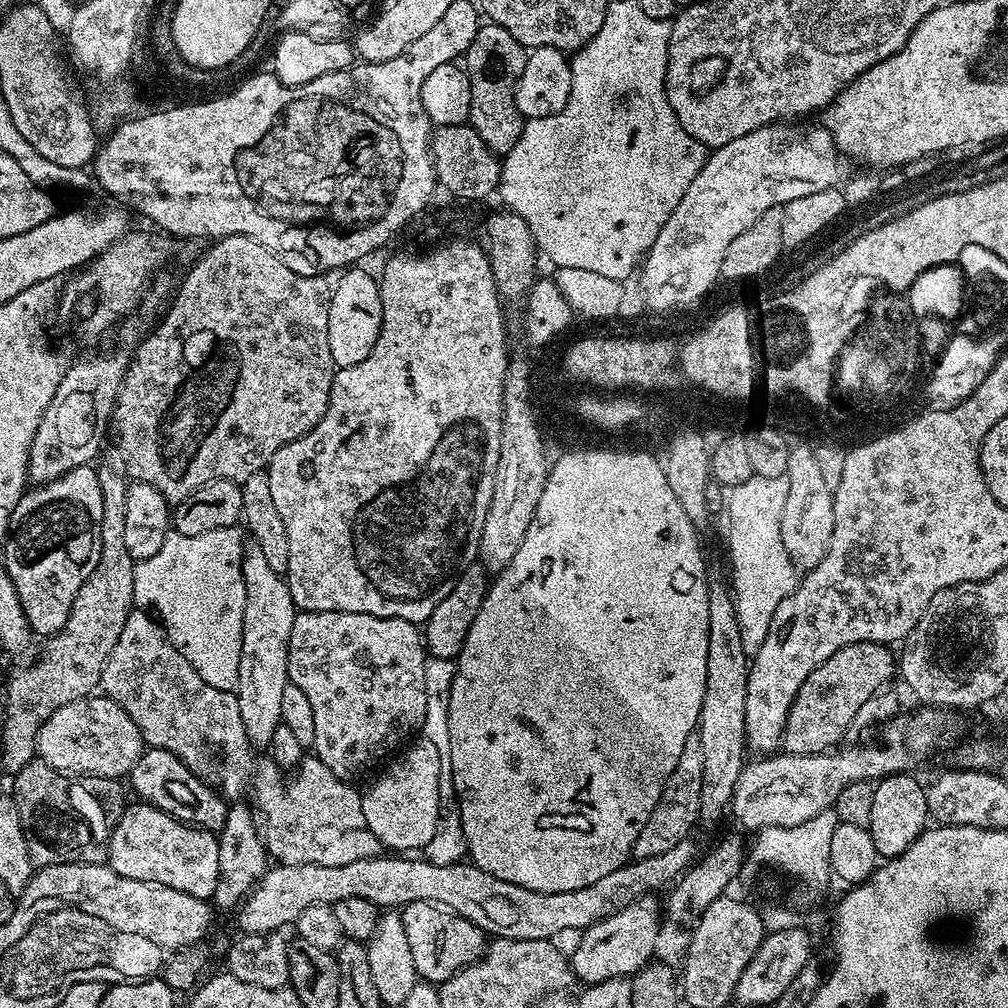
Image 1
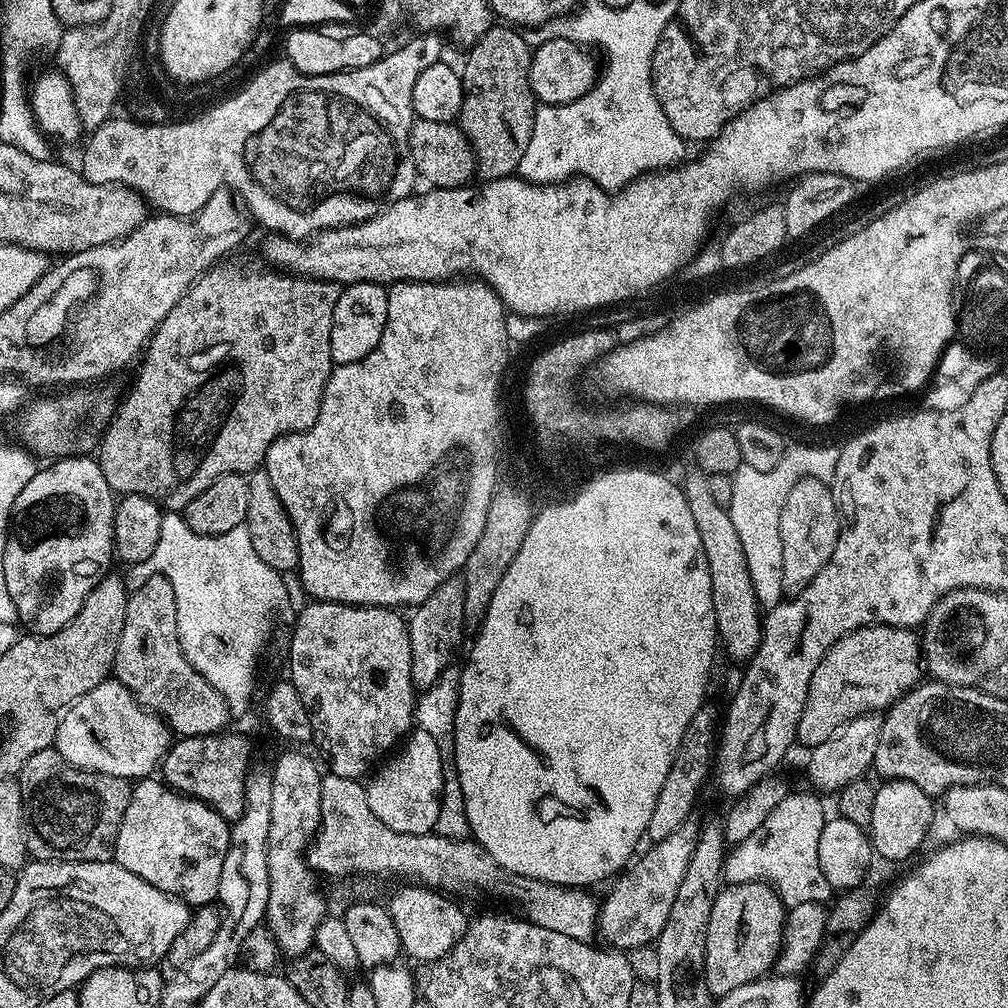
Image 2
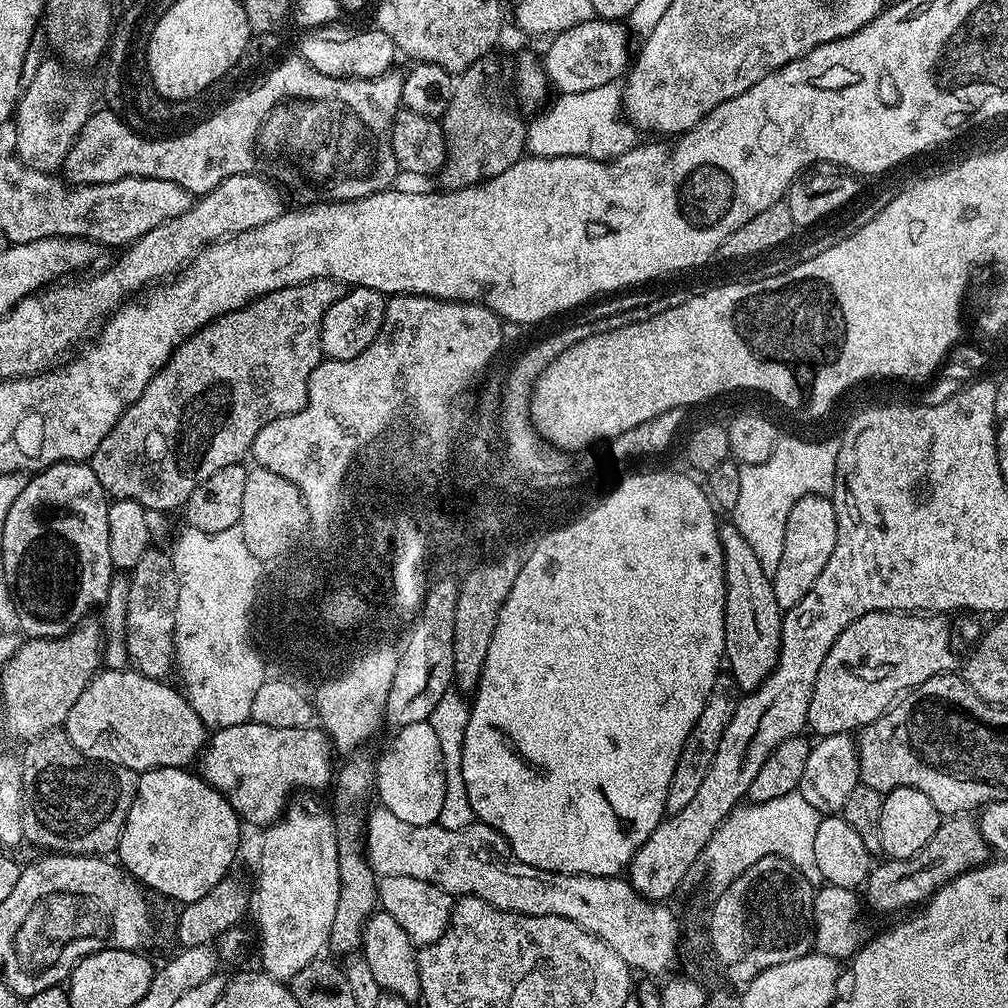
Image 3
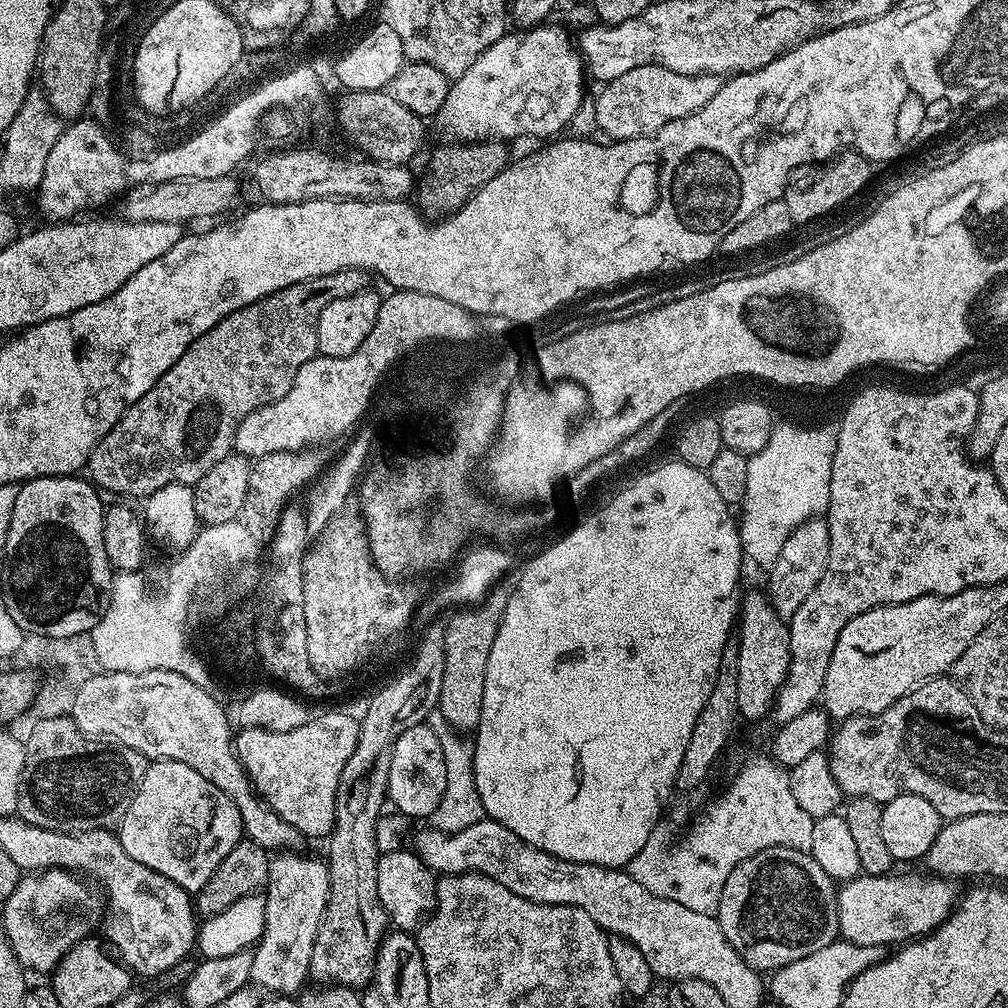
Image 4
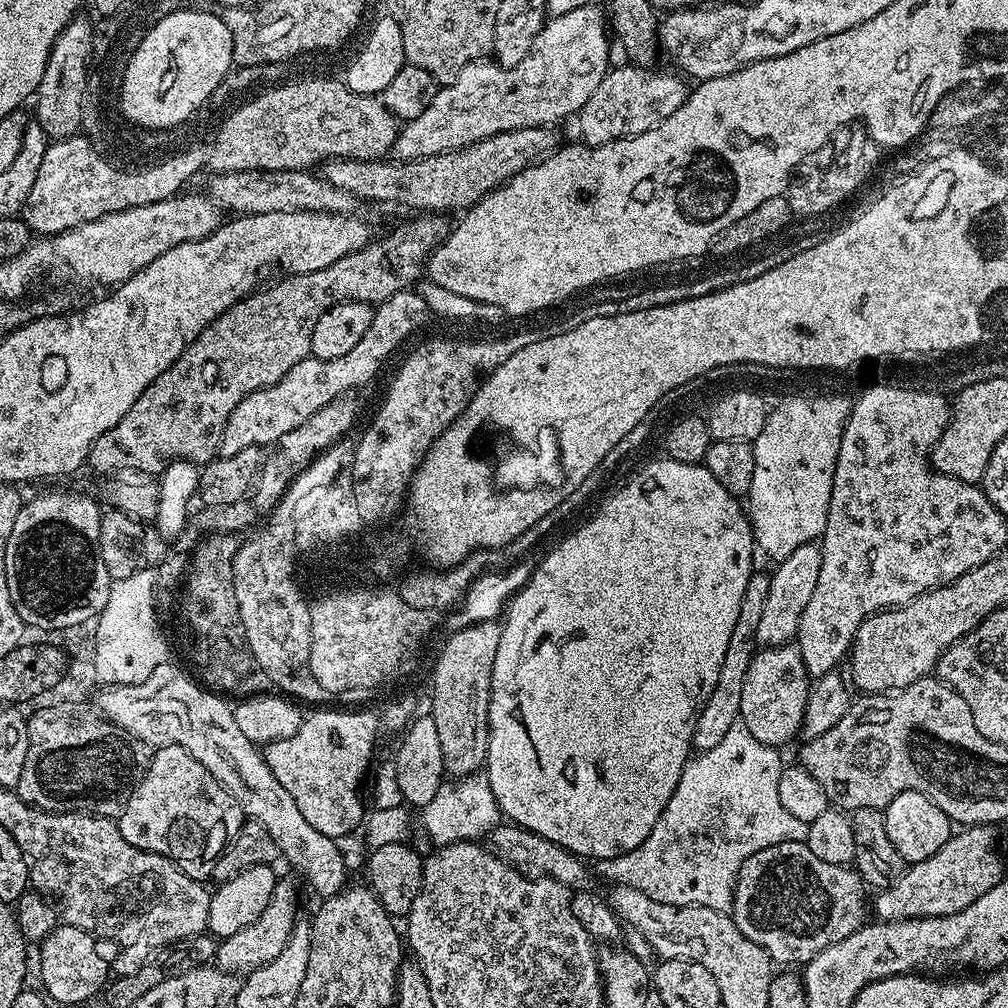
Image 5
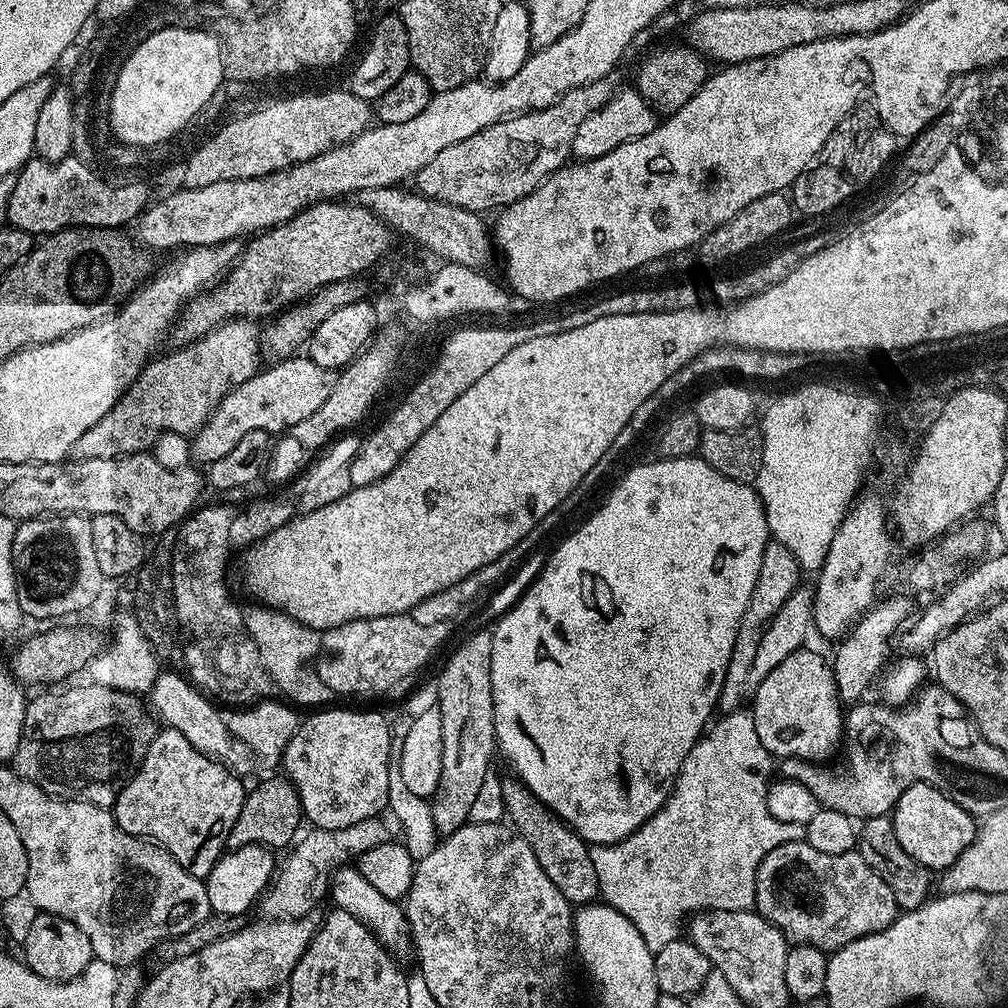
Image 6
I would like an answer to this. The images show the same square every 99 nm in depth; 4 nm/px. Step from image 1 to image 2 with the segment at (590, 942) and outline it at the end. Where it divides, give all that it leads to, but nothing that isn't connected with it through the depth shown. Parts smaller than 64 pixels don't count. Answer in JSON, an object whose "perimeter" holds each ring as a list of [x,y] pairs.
{"perimeter":[[[692,822],[678,826],[670,838],[655,841],[649,852],[641,851],[631,867],[619,873],[608,897],[598,908],[598,936],[605,940],[605,945],[616,950],[644,948],[660,937],[666,918],[670,918],[670,906],[674,906],[678,886],[686,875],[686,866],[690,866],[697,831],[697,825]]]}

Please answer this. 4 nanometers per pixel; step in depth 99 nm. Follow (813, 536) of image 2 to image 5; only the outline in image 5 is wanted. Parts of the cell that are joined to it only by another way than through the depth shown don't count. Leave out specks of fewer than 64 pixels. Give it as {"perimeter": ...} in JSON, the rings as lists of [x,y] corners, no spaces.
{"perimeter":[[[819,543],[803,544],[798,546],[786,559],[775,565],[776,569],[770,572],[770,590],[766,594],[766,606],[762,606],[762,618],[758,618],[756,627],[756,643],[766,648],[777,648],[779,644],[791,644],[795,641],[798,622],[802,618],[802,610],[806,610],[806,602],[810,602],[810,594],[814,594],[814,586],[818,586],[818,570],[822,566],[822,554]]]}

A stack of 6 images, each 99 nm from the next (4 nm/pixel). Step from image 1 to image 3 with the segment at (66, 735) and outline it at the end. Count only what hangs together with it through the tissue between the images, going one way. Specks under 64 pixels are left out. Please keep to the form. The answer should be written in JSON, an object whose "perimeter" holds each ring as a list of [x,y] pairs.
{"perimeter":[[[135,670],[101,671],[92,677],[70,710],[66,721],[70,742],[93,762],[112,761],[119,767],[134,769],[137,774],[147,772],[149,768],[183,768],[191,765],[191,760],[193,763],[206,747],[206,729],[200,713],[193,710],[189,697],[180,692],[175,692],[164,680],[155,680]]]}

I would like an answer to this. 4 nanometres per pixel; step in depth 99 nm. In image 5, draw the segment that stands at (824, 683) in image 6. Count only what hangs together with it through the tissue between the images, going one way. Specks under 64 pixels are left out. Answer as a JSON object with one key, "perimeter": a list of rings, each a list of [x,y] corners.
{"perimeter":[[[795,643],[779,644],[777,648],[761,647],[746,670],[746,682],[742,682],[740,719],[746,730],[750,730],[758,742],[773,746],[797,739],[804,721],[809,687],[810,677]]]}

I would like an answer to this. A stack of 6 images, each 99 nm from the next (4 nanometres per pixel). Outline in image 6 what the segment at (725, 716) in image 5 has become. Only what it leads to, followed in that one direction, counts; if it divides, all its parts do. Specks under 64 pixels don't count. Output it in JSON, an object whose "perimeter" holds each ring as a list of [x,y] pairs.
{"perimeter":[[[770,542],[762,550],[762,566],[758,570],[758,582],[754,582],[754,594],[750,594],[750,602],[746,602],[746,614],[742,614],[738,634],[734,638],[734,650],[730,654],[730,662],[724,667],[724,681],[720,691],[718,708],[721,713],[737,711],[741,705],[740,691],[746,688],[748,674],[750,672],[750,662],[754,662],[754,653],[758,650],[760,633],[764,631],[769,620],[775,612],[780,609],[782,602],[798,586],[802,569],[794,554],[786,550],[786,546]]]}

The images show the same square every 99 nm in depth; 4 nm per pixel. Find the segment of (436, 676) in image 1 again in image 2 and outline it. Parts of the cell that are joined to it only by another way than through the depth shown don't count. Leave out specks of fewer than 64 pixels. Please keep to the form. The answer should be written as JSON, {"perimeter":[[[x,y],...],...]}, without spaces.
{"perimeter":[[[450,666],[436,679],[434,686],[423,689],[416,697],[415,723],[434,742],[438,742],[438,750],[442,754],[442,794],[440,795],[440,809],[438,822],[434,829],[436,835],[445,836],[451,840],[466,840],[470,836],[470,822],[466,818],[466,802],[462,798],[462,786],[458,782],[458,766],[454,762],[454,718],[458,706],[460,693],[460,668]]]}

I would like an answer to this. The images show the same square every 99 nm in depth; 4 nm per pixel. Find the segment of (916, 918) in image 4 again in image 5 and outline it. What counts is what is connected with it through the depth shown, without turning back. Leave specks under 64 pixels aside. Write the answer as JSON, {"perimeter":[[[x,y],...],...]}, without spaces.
{"perimeter":[[[974,824],[957,831],[948,839],[946,846],[938,850],[938,854],[930,854],[917,864],[908,864],[899,876],[891,881],[889,888],[884,888],[876,896],[876,912],[881,921],[885,920],[913,920],[923,916],[945,916],[946,914],[956,914],[966,910],[982,894],[994,890],[1000,880],[1005,879],[1004,860],[998,853],[992,852],[992,847],[996,844],[997,829],[990,824]]]}

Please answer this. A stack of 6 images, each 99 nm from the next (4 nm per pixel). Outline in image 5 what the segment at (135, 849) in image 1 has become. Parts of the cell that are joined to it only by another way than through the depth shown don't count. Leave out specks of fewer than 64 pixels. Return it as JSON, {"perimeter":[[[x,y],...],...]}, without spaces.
{"perimeter":[[[165,744],[151,753],[146,774],[136,783],[135,790],[118,817],[122,838],[126,838],[130,846],[170,858],[190,878],[201,882],[211,877],[216,860],[228,847],[229,839],[236,835],[245,822],[240,803],[216,781],[206,766],[202,766],[202,762],[198,762],[198,758],[177,744]]]}

